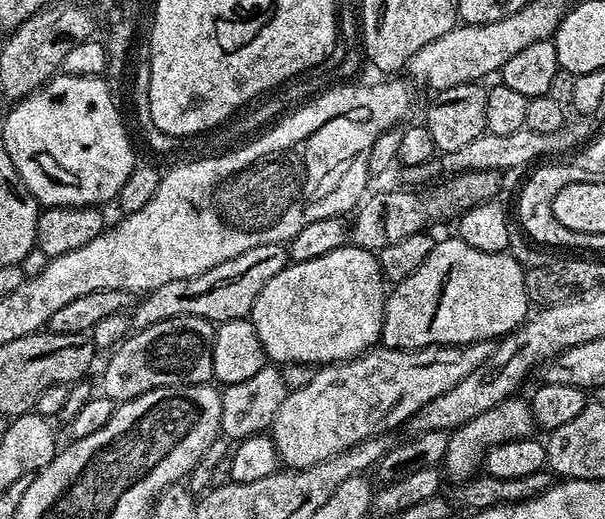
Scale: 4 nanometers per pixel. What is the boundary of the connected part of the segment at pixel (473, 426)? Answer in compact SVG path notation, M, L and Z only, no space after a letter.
M511 398L500 402L496 406L492 406L492 410L484 410L484 414L476 414L476 418L472 418L467 424L463 424L462 427L456 428L450 433L444 461L444 472L449 479L451 476L454 482L470 480L479 475L486 454L491 448L495 448L497 444L524 440L535 435L536 425L529 403L525 399L518 399Z

